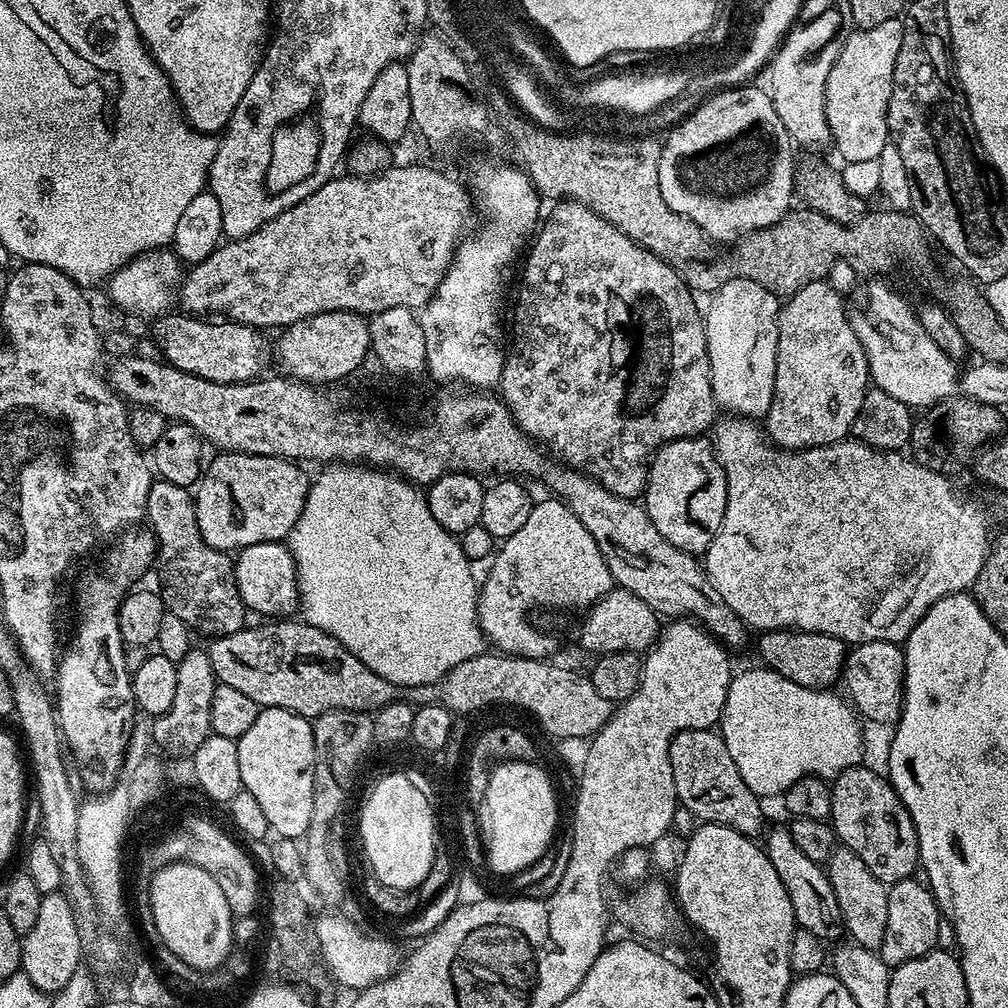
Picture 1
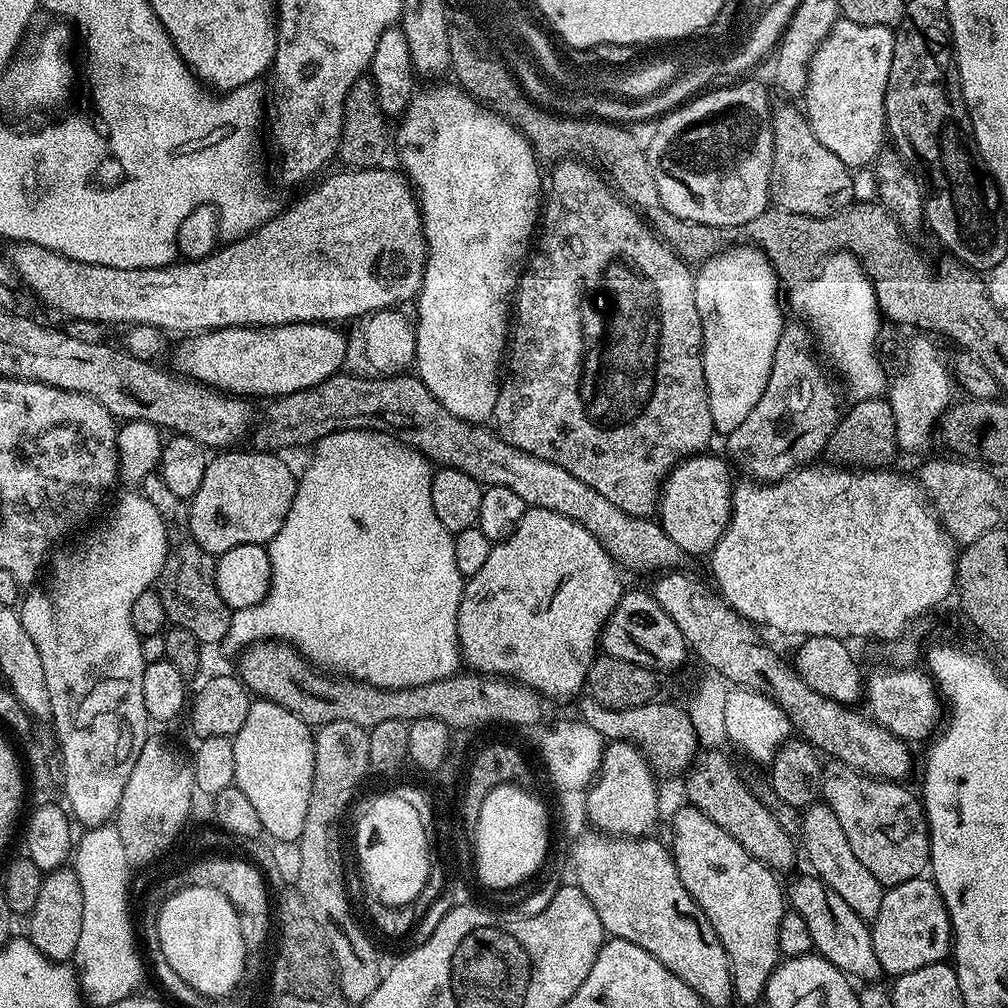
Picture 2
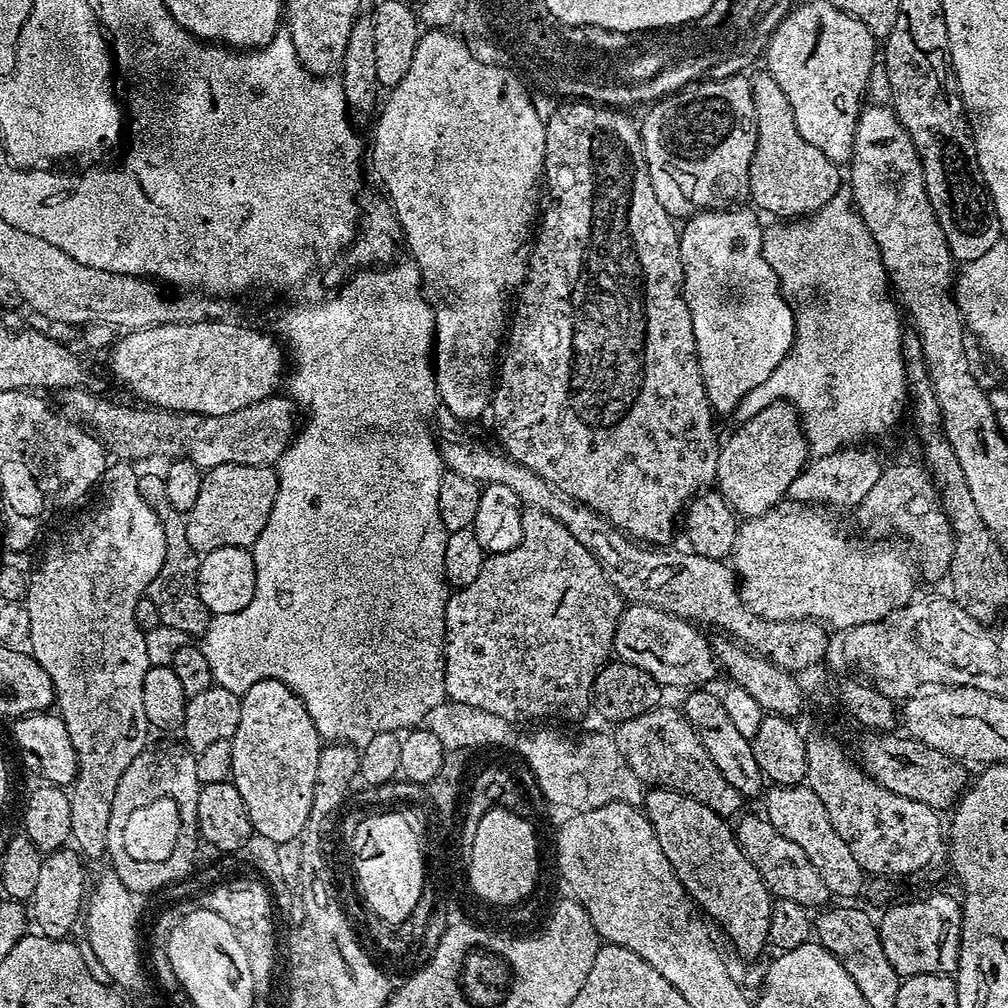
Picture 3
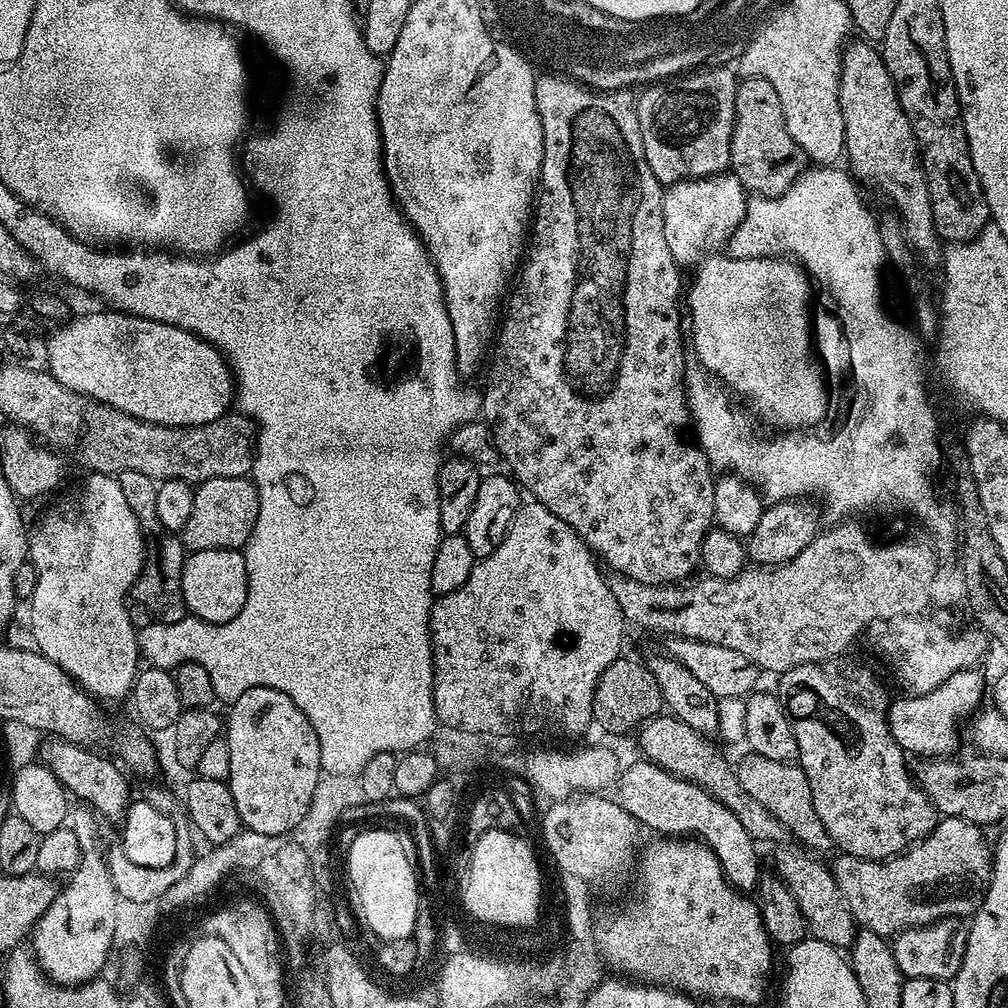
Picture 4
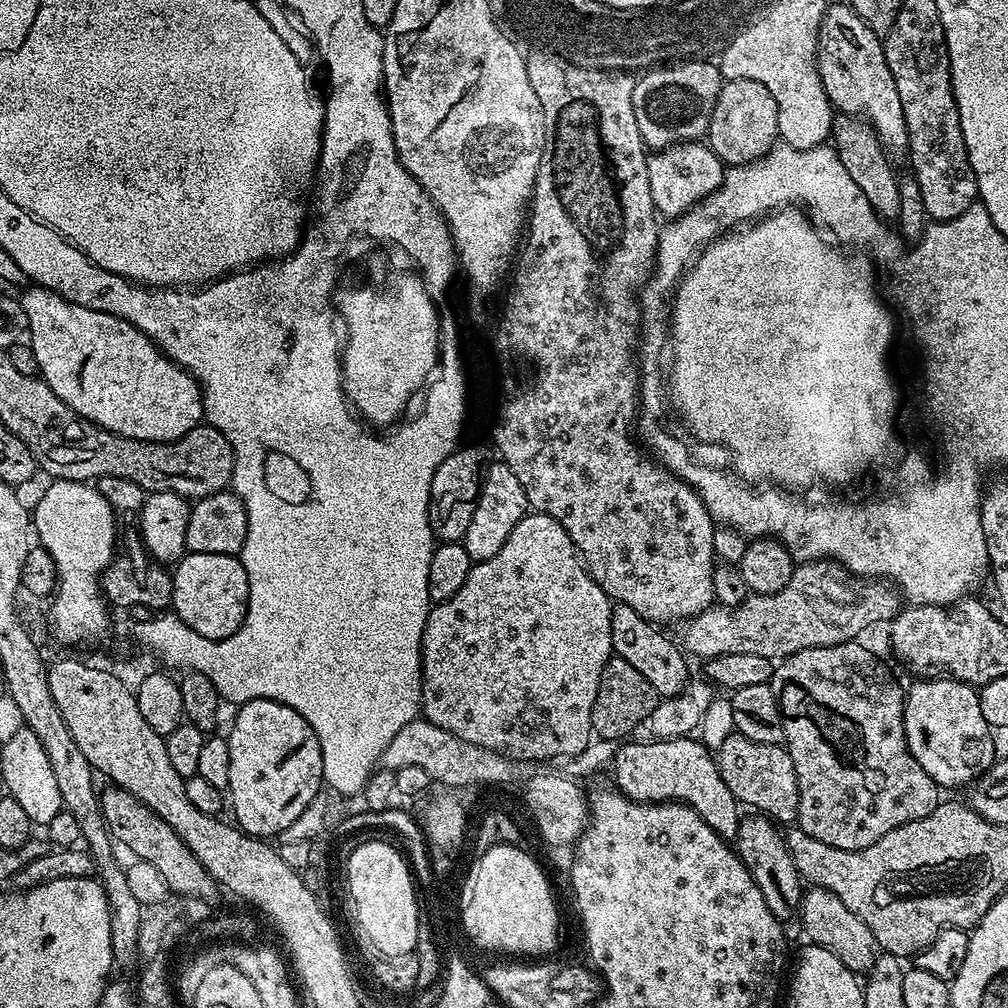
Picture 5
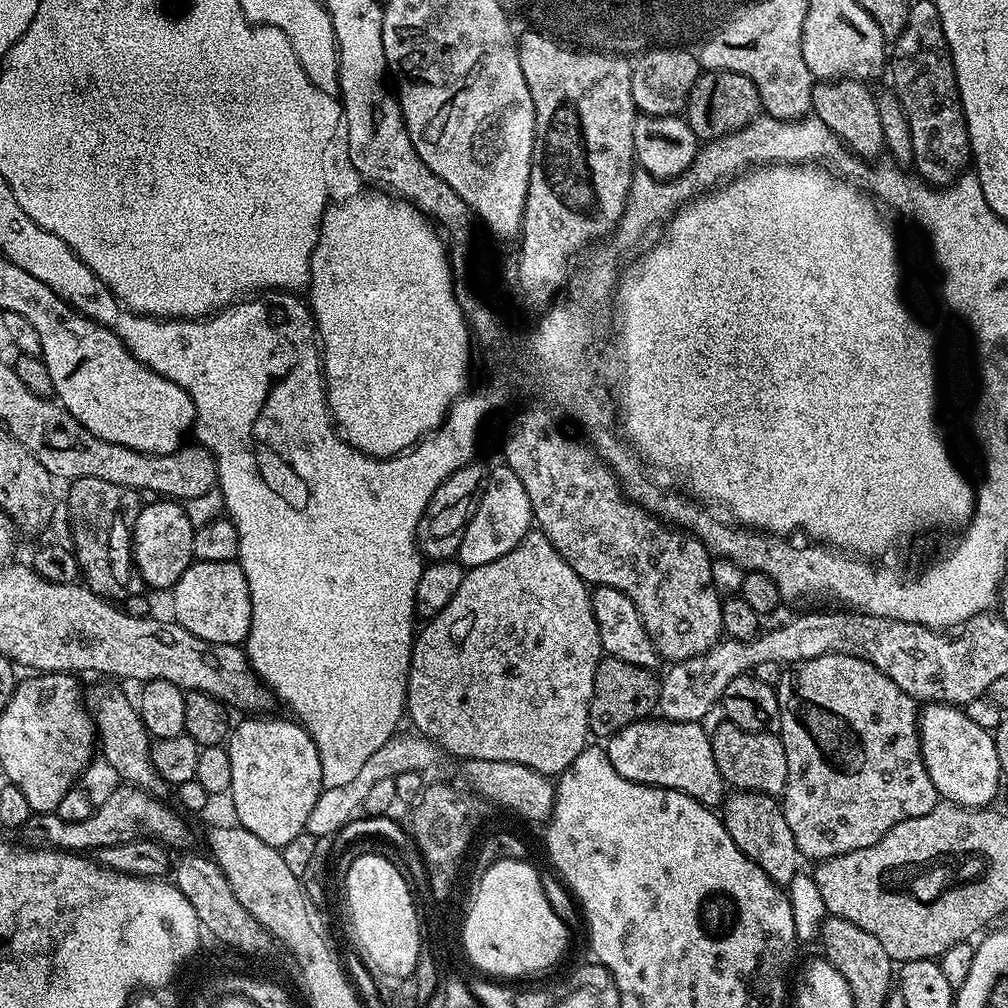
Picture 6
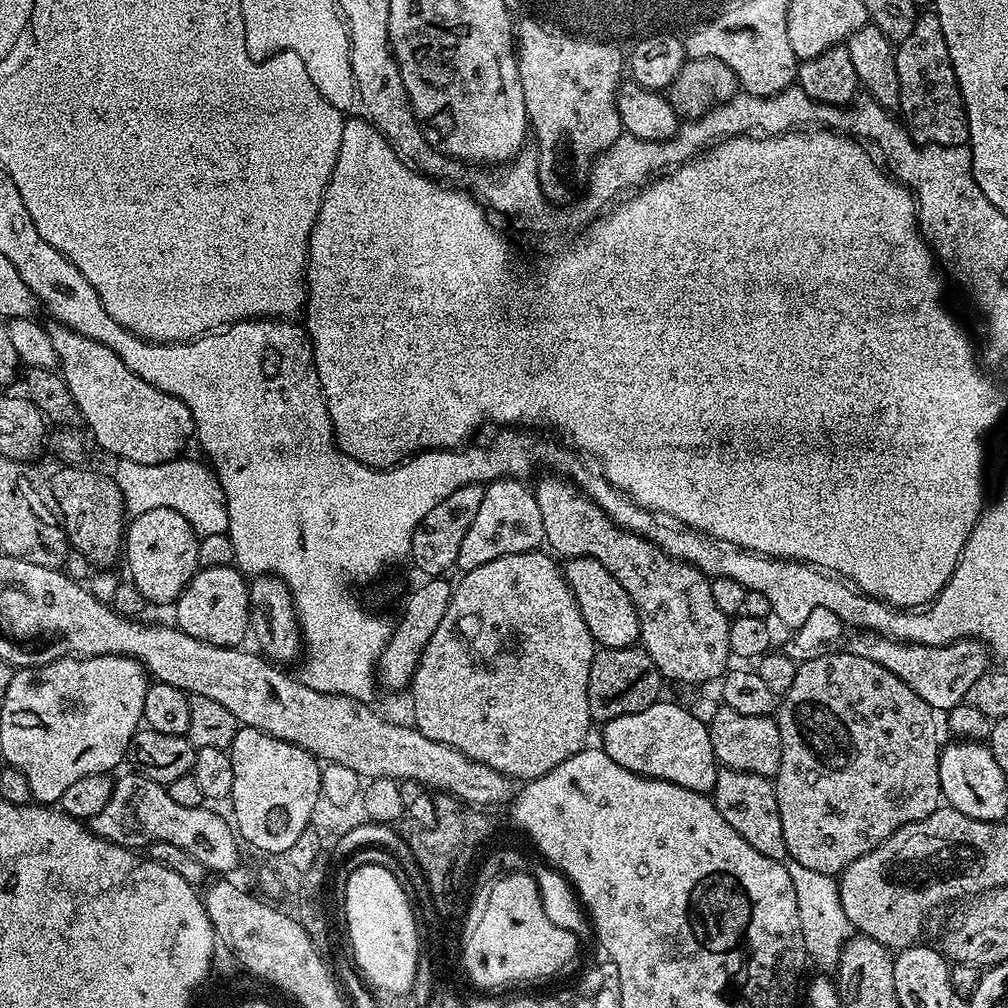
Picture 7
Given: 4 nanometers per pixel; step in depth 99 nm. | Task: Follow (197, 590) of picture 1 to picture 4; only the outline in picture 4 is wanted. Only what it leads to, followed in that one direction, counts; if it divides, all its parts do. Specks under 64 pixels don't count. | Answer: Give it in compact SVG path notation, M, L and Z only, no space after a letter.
M122 470L118 479L122 494L126 494L126 502L130 502L130 510L134 510L140 520L140 529L144 531L146 545L146 563L140 571L139 580L131 590L131 599L150 606L153 617L161 624L178 622L188 612L182 596L182 570L186 559L184 541L177 533L164 528L162 522L158 522L158 509L154 503L157 481L146 474L138 474L138 470Z

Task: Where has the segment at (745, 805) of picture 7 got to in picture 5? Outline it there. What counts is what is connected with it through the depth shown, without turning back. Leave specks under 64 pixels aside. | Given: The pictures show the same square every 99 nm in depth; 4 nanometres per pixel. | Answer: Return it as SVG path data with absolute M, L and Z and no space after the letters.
M763 814L748 815L741 819L738 826L734 851L746 866L750 878L754 878L758 890L762 890L762 899L766 906L770 906L770 914L774 914L774 918L781 922L787 922L797 915L802 899L802 881L798 866L794 866L785 833Z

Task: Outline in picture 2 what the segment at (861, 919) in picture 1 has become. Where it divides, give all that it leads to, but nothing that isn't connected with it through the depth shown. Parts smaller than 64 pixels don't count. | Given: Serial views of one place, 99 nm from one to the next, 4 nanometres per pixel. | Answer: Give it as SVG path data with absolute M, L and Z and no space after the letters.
M823 802L811 804L802 812L802 848L808 851L808 864L811 871L820 879L823 884L830 886L834 894L838 894L858 914L865 922L871 922L878 914L882 906L882 898L886 891L884 885L858 862L858 857L854 854L854 849L850 846L846 834L842 830L838 818L834 818L834 810Z

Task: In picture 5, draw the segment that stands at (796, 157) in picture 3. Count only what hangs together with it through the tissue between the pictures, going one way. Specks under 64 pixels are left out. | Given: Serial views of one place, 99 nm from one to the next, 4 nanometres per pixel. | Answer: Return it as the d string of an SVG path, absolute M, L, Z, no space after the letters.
M750 78L732 79L721 85L706 142L725 165L736 167L760 159L775 147L779 137L777 122L777 102L764 83Z

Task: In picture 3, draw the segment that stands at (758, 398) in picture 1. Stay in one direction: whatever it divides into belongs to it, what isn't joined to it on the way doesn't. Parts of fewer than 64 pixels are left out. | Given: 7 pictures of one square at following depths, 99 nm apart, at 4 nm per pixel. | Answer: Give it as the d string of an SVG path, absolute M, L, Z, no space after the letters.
M732 206L727 210L705 210L695 213L683 221L679 229L680 234L680 261L684 271L684 297L688 303L688 309L694 322L694 338L696 339L696 353L700 359L700 372L704 375L704 385L708 402L717 413L732 412L737 407L741 407L744 397L754 391L759 384L765 384L772 377L772 371L782 362L782 358L788 355L792 348L792 339L796 336L796 317L794 308L786 299L783 292L780 291L780 280L770 270L766 258L762 258L762 238L764 237L764 228L760 224L761 217L757 215L751 207L740 208L741 206Z

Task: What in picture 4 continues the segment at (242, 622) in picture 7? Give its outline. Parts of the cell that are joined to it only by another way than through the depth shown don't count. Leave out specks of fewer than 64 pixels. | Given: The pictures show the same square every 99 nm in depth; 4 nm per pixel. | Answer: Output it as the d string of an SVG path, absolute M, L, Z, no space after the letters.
M219 548L218 550L198 550L185 559L182 570L182 596L188 607L188 612L208 624L230 622L230 618L238 618L238 610L246 606L248 593L248 575L243 551L235 548Z

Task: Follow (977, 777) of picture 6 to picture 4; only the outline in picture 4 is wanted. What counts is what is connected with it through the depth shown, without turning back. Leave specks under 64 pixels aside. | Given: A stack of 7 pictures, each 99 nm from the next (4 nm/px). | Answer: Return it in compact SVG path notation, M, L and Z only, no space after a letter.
M976 668L960 669L928 693L920 695L904 694L901 700L893 699L889 703L886 713L888 732L894 738L894 742L898 742L898 746L904 749L905 753L912 755L913 752L914 755L920 756L916 758L944 758L955 753L952 751L959 746L960 736L962 740L962 728L959 728L956 723L964 719L964 721L967 721L985 703L985 700L986 680L984 684L984 676L980 673L980 670Z

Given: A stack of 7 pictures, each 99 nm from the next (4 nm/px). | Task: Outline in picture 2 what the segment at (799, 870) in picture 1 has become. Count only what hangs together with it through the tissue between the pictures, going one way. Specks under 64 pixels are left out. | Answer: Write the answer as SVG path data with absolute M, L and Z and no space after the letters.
M814 874L800 876L792 885L787 885L786 896L790 901L791 911L797 912L810 930L813 949L825 960L830 961L839 972L847 974L860 982L876 982L882 973L878 966L878 957L874 955L872 929L861 919L840 895L834 894Z

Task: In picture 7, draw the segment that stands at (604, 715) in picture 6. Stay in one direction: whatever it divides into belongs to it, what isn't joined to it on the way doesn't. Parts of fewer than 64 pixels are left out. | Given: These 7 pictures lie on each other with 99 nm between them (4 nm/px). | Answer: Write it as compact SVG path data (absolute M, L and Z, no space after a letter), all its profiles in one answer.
M643 646L630 648L600 648L594 662L590 662L588 709L593 721L603 722L622 718L622 714L638 714L646 706L661 699L662 677L658 666Z

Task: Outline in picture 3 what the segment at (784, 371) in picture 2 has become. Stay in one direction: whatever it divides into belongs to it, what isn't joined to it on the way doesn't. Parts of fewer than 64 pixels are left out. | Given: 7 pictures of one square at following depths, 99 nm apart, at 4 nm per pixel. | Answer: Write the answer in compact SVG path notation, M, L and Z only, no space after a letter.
M777 398L747 417L749 420L721 443L714 481L725 502L740 518L761 516L787 497L790 484L810 460L799 411Z

